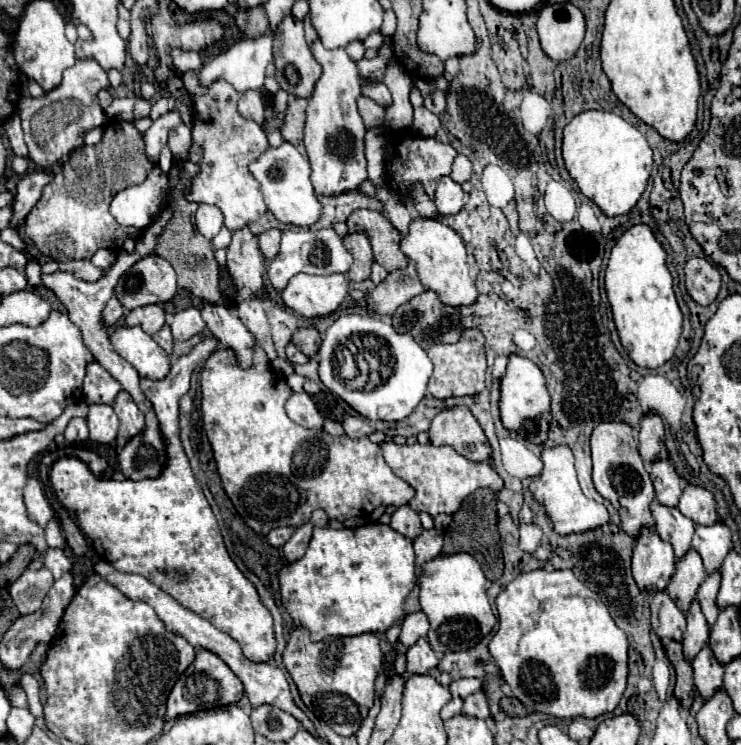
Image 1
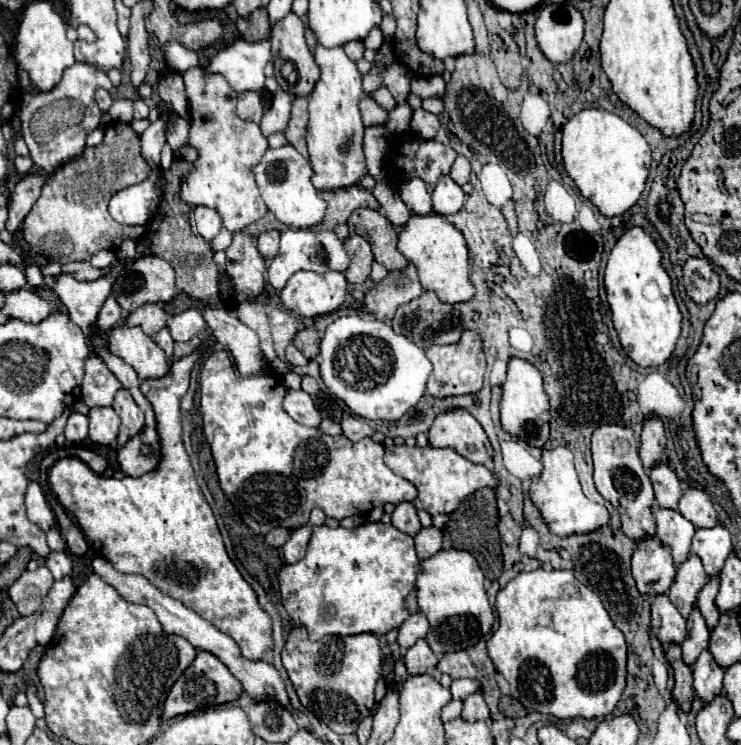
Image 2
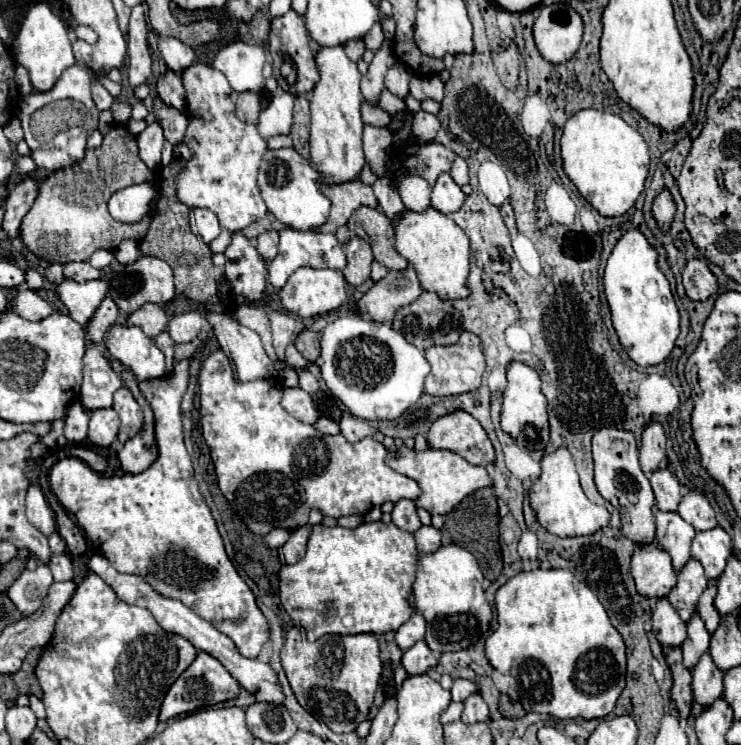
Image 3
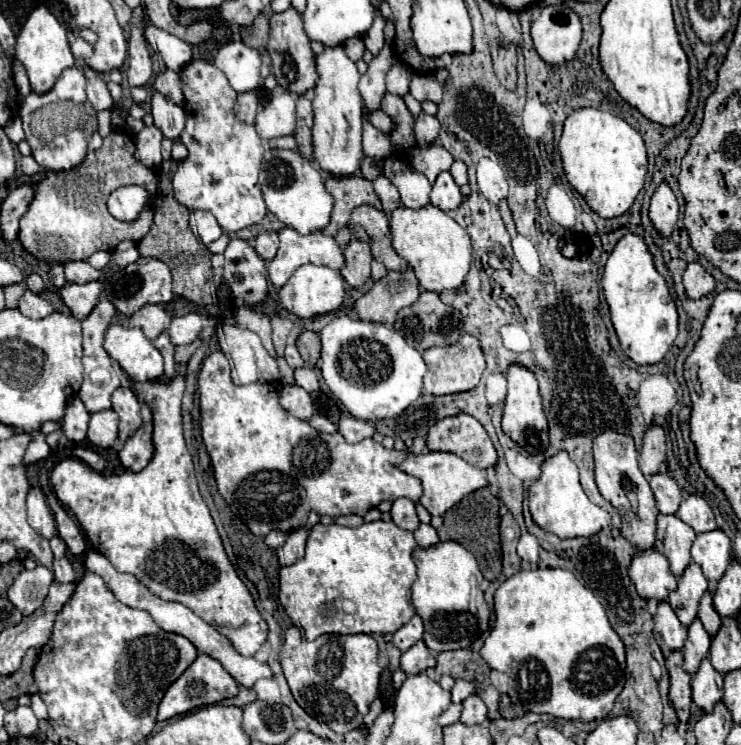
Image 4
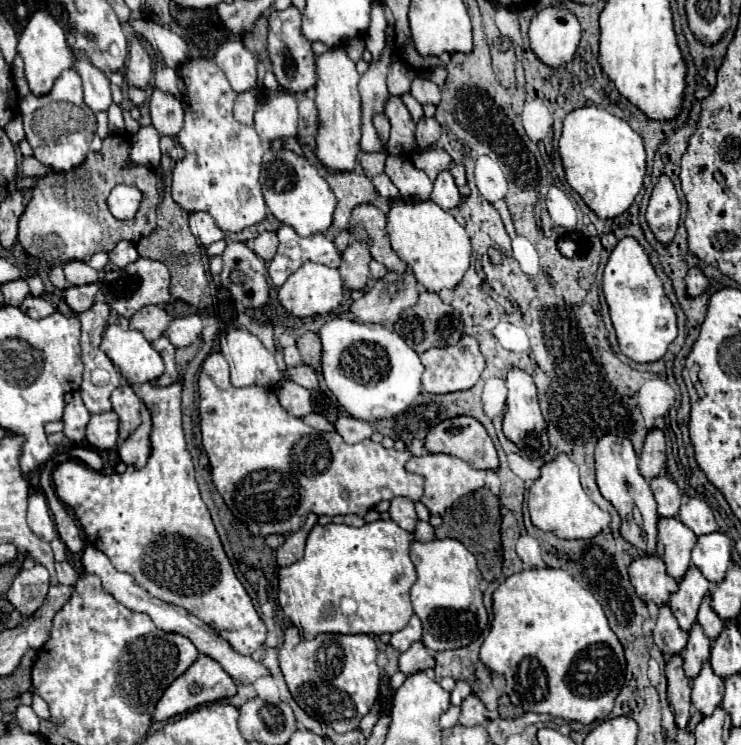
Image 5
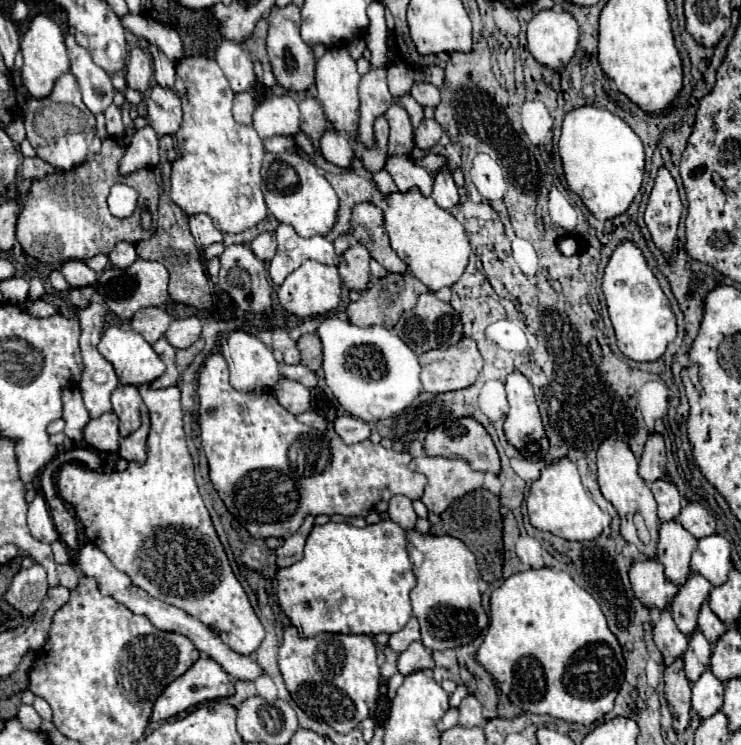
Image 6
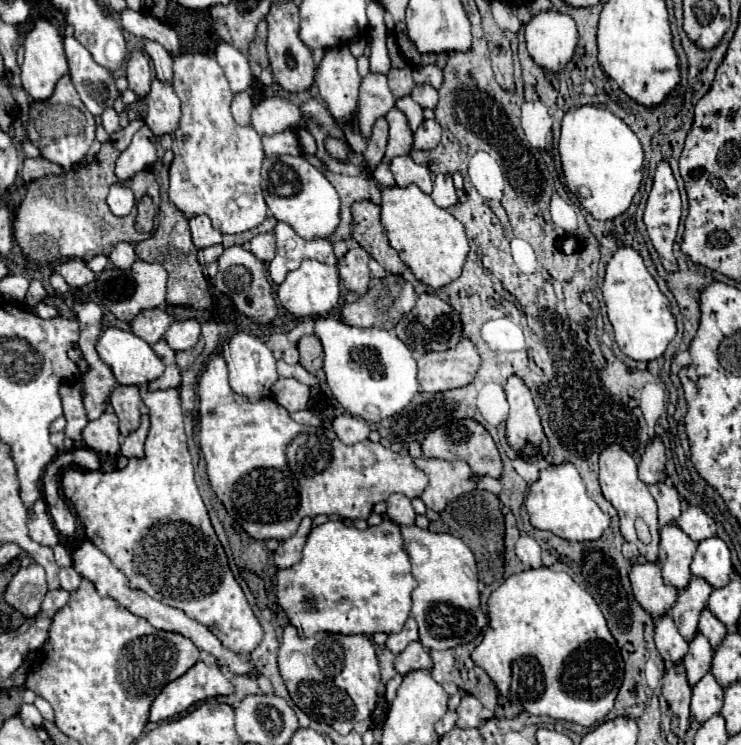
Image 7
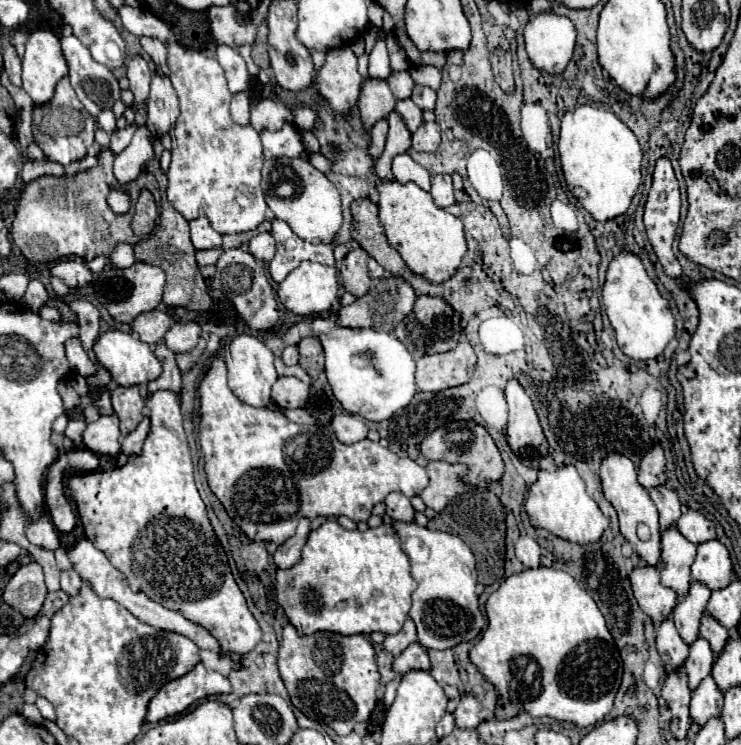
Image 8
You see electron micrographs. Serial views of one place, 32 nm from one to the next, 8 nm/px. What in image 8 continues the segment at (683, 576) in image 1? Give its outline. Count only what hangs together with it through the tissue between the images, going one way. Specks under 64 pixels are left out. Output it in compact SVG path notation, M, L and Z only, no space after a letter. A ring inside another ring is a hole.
M692 582L688 594L674 608L672 620L676 624L678 634L682 636L686 644L692 644L698 638L700 618L706 612L708 600L710 600L710 590L700 582Z

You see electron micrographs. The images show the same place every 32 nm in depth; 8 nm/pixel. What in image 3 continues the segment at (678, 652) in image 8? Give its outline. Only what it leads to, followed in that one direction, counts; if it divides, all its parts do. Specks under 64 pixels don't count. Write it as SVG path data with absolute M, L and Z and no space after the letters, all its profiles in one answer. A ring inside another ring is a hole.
M658 598L656 610L652 614L652 632L664 652L668 648L680 648L686 640L686 624L666 598Z

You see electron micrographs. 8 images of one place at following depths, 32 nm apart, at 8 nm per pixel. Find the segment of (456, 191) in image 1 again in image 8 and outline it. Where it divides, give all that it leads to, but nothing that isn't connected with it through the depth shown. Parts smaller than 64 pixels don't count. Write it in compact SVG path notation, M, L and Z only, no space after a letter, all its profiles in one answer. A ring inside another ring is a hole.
M438 174L432 176L432 188L430 188L430 196L436 202L436 206L446 208L450 204L454 204L454 188L452 188L452 178L450 174Z

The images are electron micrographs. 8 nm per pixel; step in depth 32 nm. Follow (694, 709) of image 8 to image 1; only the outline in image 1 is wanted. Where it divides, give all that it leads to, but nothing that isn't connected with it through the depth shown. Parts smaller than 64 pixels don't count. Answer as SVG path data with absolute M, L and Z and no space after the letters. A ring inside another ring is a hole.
M706 646L696 660L692 660L694 668L694 686L700 692L704 700L712 698L714 692L722 688L722 676L724 676L724 666L714 658L712 650Z

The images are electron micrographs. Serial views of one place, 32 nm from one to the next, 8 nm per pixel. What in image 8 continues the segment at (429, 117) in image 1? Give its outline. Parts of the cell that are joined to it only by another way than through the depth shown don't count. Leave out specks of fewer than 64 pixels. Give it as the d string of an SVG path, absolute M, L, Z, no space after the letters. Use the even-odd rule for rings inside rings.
M424 122L412 134L412 148L418 152L436 152L440 144L440 126L436 122Z

